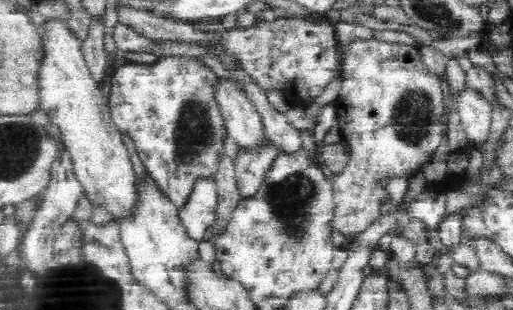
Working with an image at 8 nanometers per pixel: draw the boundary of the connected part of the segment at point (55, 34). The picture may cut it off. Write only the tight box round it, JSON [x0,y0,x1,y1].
[37,18,135,221]

